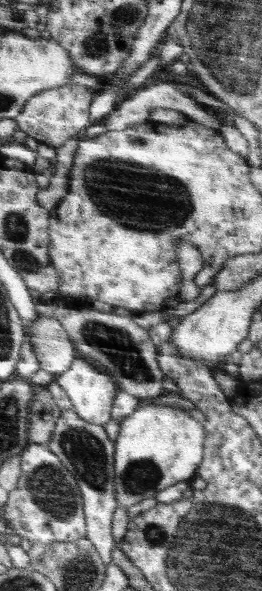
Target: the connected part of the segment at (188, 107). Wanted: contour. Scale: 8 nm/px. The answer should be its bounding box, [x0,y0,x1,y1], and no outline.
[103,81,222,131]

